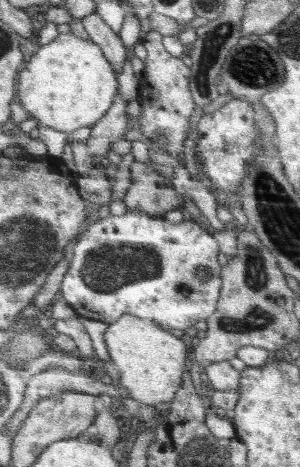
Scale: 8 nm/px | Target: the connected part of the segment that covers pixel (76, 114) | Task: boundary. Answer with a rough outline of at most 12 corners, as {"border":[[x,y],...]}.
{"border":[[61,33],[21,73],[38,125],[91,127],[116,101],[113,64]]}

